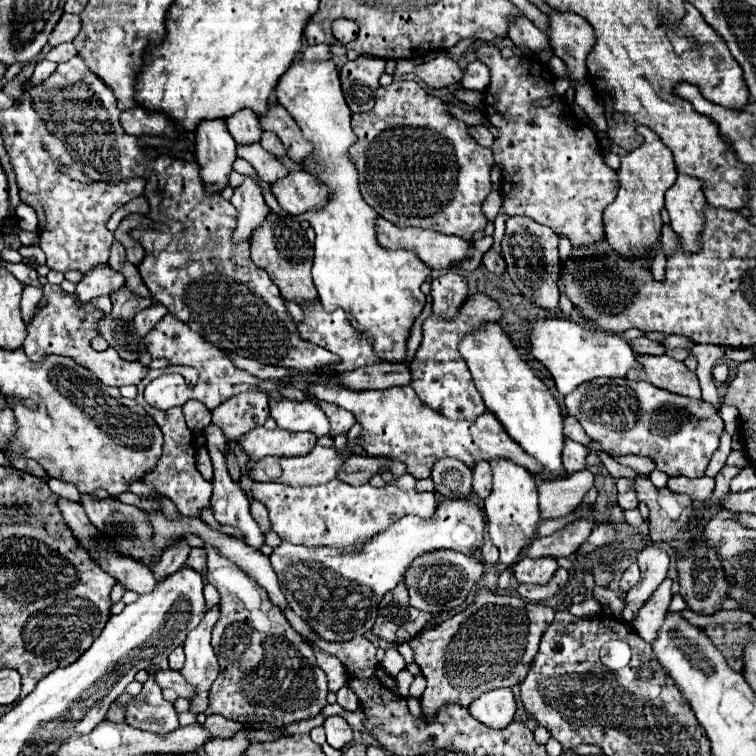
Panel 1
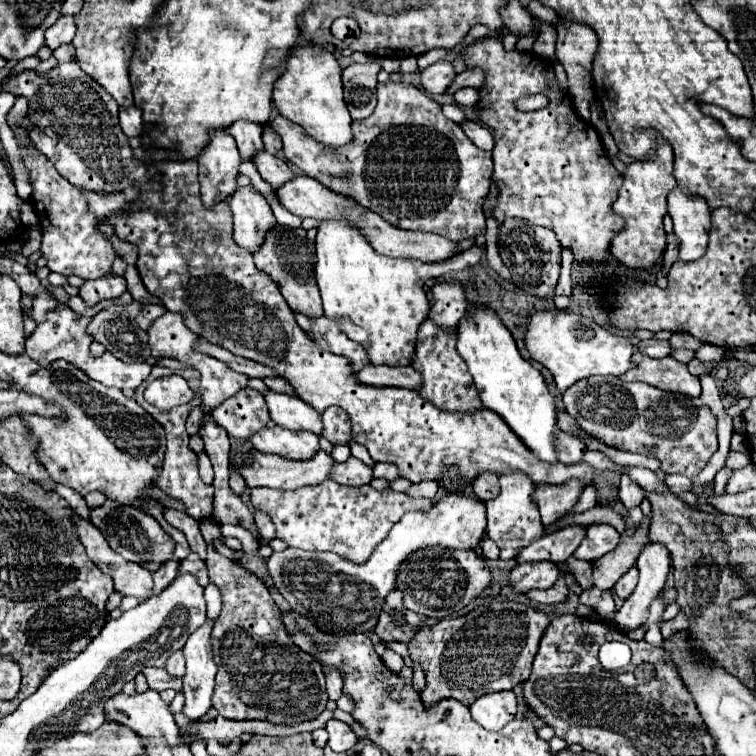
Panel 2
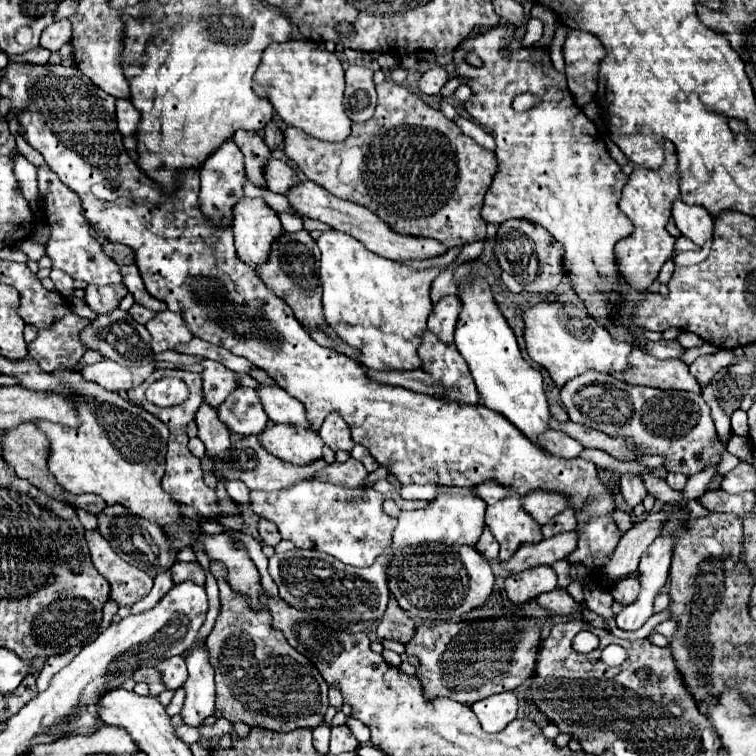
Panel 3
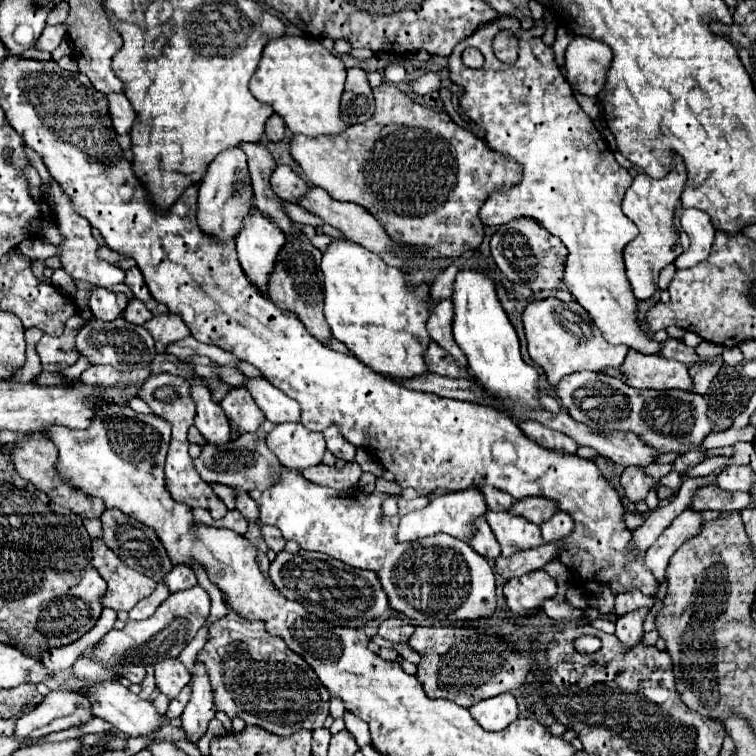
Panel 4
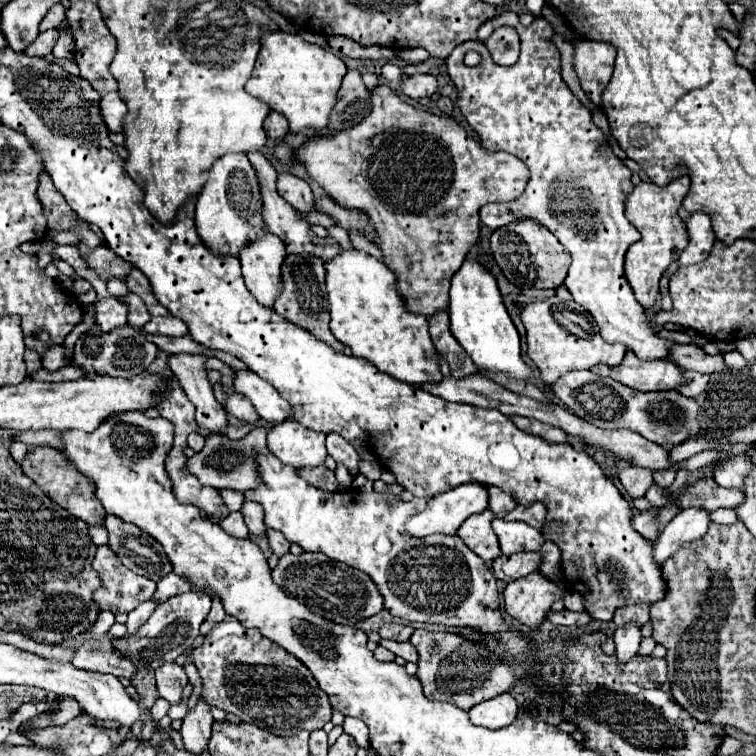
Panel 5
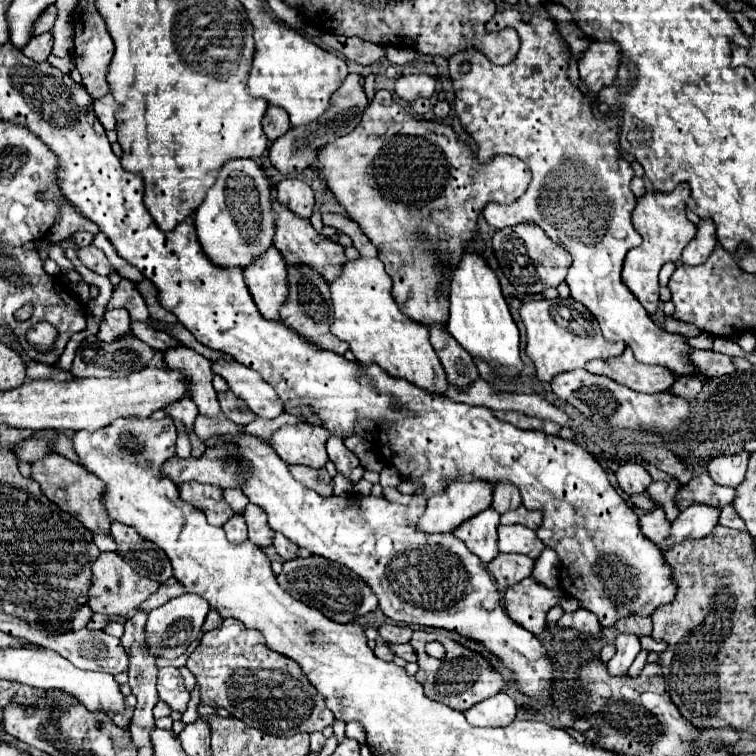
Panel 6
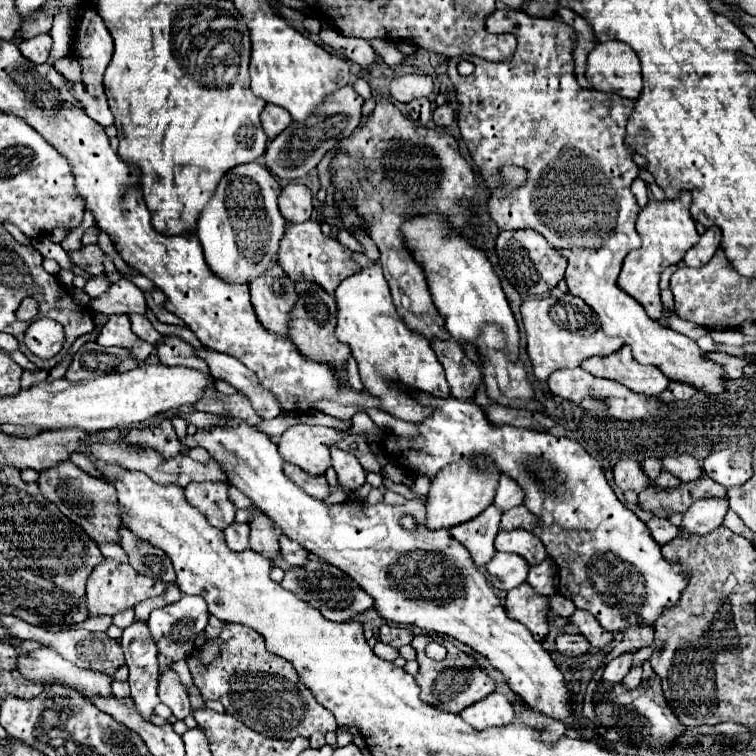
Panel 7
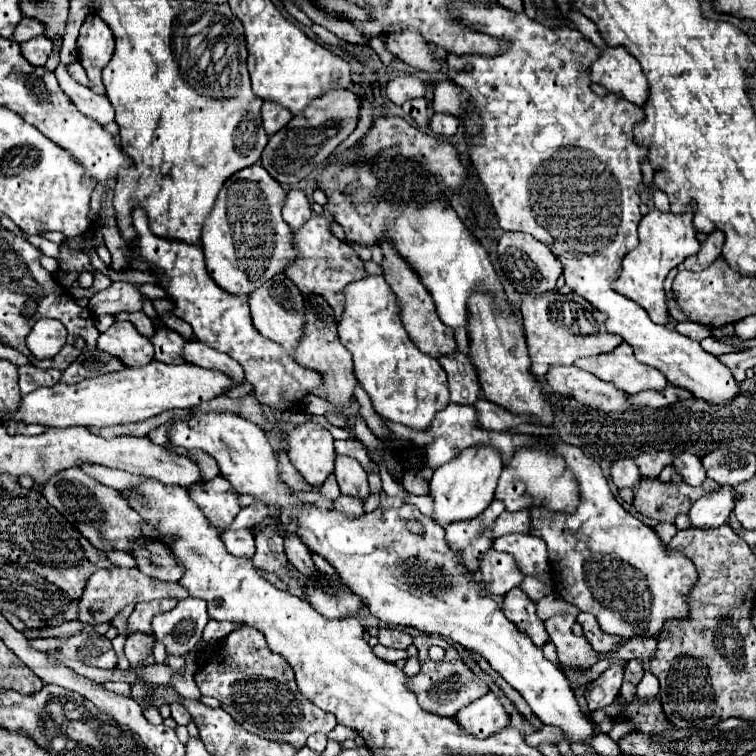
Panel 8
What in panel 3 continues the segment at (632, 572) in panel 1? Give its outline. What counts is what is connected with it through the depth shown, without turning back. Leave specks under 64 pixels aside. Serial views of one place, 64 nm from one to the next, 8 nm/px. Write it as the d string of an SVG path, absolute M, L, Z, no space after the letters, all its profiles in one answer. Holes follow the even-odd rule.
M630 574L630 576L622 578L622 580L618 580L618 582L614 584L614 588L610 590L610 594L614 596L616 602L620 602L620 604L630 604L630 602L636 600L638 590L640 590L640 586L638 586L638 578Z

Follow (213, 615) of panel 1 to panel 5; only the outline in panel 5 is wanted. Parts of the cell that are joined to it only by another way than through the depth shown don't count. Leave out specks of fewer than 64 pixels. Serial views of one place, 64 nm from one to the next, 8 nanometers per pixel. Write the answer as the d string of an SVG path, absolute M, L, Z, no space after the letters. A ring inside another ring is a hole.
M200 696L196 706L190 708L188 714L184 716L182 730L180 730L184 746L192 754L200 754L206 748L206 744L210 740L212 724L214 724L214 718L210 714L210 704L204 700L204 696Z

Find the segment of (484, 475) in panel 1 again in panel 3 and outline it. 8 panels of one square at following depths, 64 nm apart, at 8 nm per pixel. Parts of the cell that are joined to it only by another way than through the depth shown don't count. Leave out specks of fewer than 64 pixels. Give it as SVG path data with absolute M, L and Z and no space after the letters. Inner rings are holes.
M484 480L482 484L478 484L474 488L474 492L486 502L486 504L494 504L498 502L500 498L506 496L506 488L502 484L498 484L496 480Z

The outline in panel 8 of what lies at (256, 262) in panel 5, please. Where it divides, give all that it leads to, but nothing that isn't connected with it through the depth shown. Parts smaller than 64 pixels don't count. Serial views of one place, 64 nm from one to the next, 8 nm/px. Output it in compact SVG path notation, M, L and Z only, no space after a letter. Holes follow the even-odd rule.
M278 274L276 278L264 282L264 286L260 286L250 296L250 314L252 314L252 322L254 322L256 330L262 336L282 344L290 354L294 354L296 344L302 336L304 300L302 300L302 294L296 288L296 284L292 284L292 280L288 280L284 274Z

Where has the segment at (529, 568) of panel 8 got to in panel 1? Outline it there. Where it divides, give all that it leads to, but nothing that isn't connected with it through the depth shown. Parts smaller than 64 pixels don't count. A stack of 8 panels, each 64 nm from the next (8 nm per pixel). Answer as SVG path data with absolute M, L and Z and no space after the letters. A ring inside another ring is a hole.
M494 458L490 460L492 466L492 494L484 500L486 502L486 516L488 516L488 532L494 546L500 550L500 564L510 568L518 561L520 550L532 540L536 524L540 520L538 510L538 492L534 476L518 466L508 458Z

